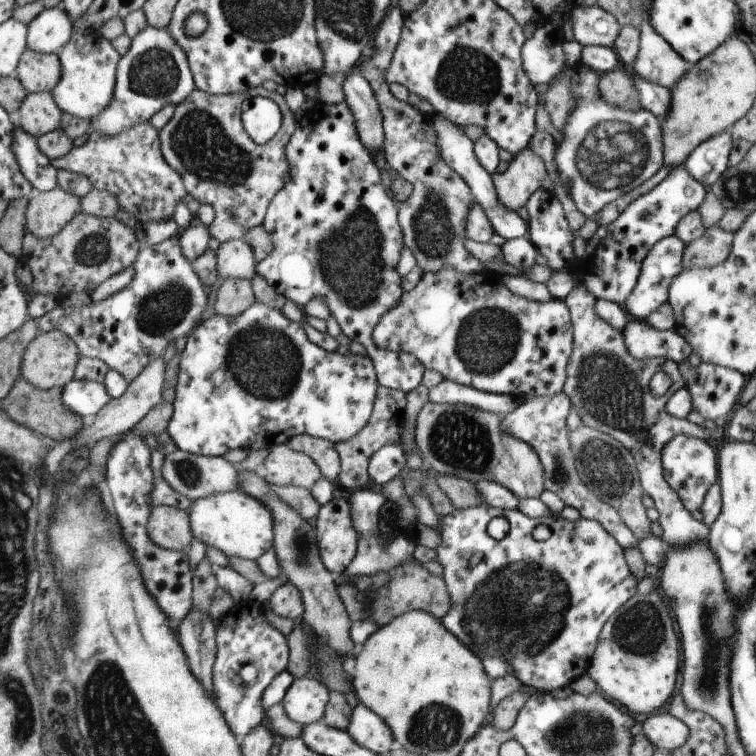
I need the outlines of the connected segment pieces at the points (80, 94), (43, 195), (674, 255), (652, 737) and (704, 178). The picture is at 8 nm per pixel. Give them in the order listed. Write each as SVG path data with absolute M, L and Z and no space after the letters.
M74 28L72 39L59 56L62 62L62 79L52 91L57 104L65 113L93 121L109 106L115 94L116 66L120 54L101 31L85 34Z
M55 187L53 190L43 192L34 190L28 204L27 233L42 239L56 237L79 213L83 212L83 198L77 194L71 194L63 188Z
M675 235L659 239L644 256L640 264L640 273L637 282L629 296L625 299L622 308L629 318L644 321L644 318L660 304L666 302L668 286L671 280L682 269L682 250L684 245Z
M652 714L642 718L642 731L655 750L671 753L689 738L688 726L672 714Z
M729 130L700 142L683 162L685 170L703 186L711 186L719 180L728 166L732 150L732 135Z

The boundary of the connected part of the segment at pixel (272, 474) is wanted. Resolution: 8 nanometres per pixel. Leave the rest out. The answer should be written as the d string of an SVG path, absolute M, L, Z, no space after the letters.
M286 443L270 446L260 471L264 481L275 486L311 488L322 476L308 455L294 451Z

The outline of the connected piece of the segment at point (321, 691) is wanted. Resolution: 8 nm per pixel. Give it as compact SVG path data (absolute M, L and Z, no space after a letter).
M316 676L293 679L280 701L285 716L302 726L320 721L327 708L328 691Z

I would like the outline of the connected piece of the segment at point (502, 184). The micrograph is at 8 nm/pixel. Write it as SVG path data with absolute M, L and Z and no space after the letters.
M526 148L514 154L505 171L490 174L498 204L517 212L540 188L545 175L543 161L536 154Z

